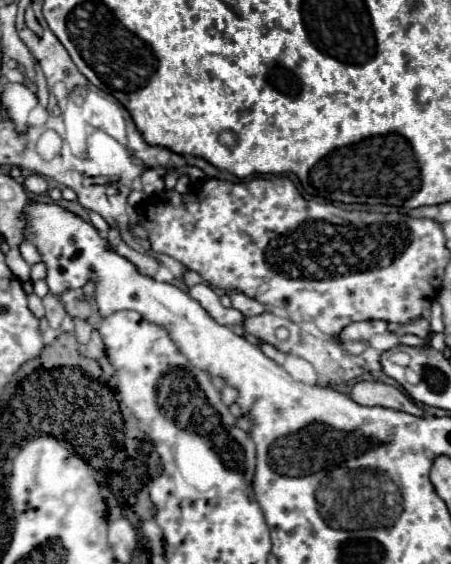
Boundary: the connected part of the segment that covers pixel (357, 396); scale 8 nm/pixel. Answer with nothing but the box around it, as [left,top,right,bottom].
[350,381,424,417]

